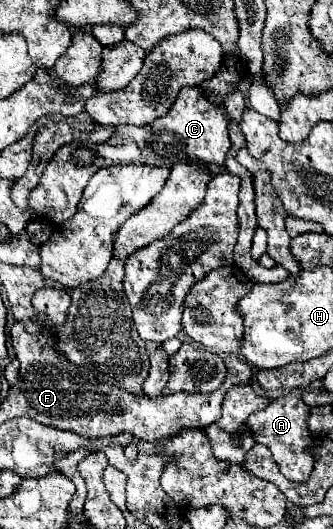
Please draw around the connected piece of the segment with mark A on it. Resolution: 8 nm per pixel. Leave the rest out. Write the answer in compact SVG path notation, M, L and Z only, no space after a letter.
M287 394L287 396L277 398L265 410L251 416L251 420L247 422L247 424L251 424L251 430L255 432L257 442L271 448L273 458L275 458L281 474L297 484L307 482L313 470L313 458L309 456L307 448L311 446L315 436L307 428L307 422L305 422L307 412L309 412L309 406L303 404L299 394Z

